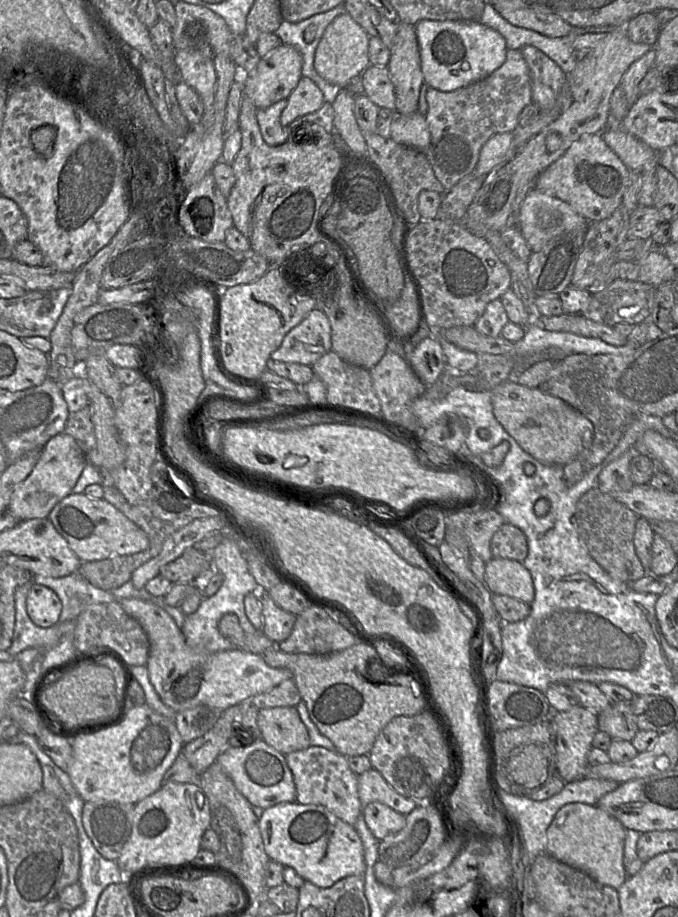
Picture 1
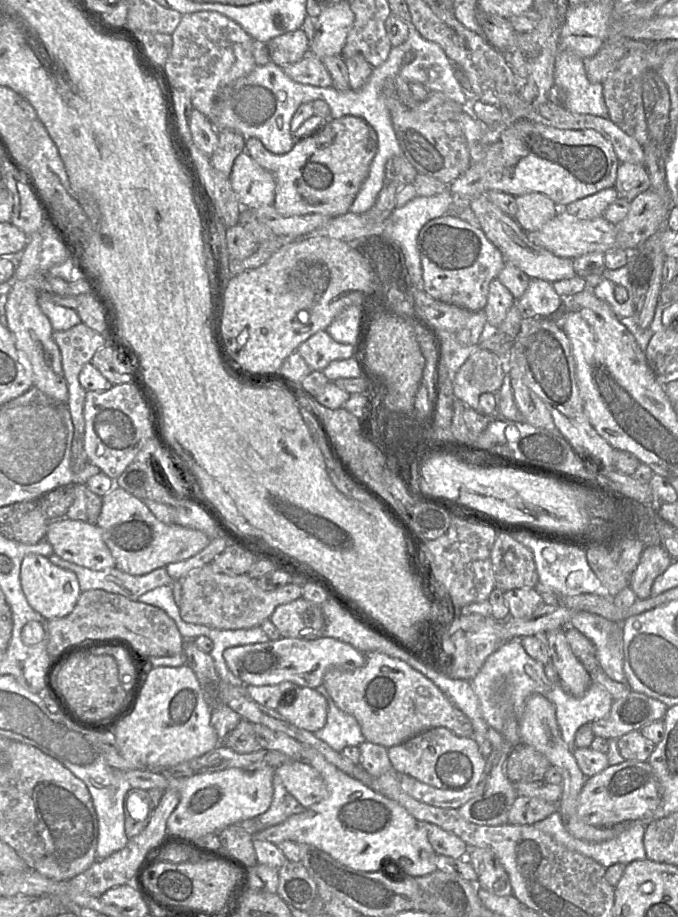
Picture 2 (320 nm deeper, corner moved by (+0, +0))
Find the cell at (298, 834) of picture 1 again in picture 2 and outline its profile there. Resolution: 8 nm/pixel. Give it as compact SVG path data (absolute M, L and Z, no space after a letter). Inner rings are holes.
M302 745L301 754L298 758L292 759L307 762L316 769L325 782L328 795L303 812L294 814L282 823L252 835L253 838L269 841L276 845L285 840L297 844L310 844L328 853L341 864L360 871L407 873L417 877L437 870L437 853L428 840L426 830L420 821L417 821L404 807L338 770L328 763L322 754L311 747Z

